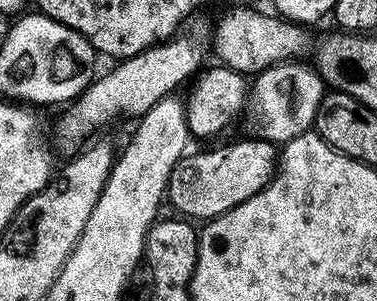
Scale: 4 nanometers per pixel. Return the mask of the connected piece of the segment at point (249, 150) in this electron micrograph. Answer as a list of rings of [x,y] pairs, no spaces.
[[[247,138],[212,148],[209,152],[193,151],[187,157],[188,164],[188,213],[192,222],[207,222],[215,216],[234,210],[246,198],[254,198],[276,177],[278,148],[271,140]]]

